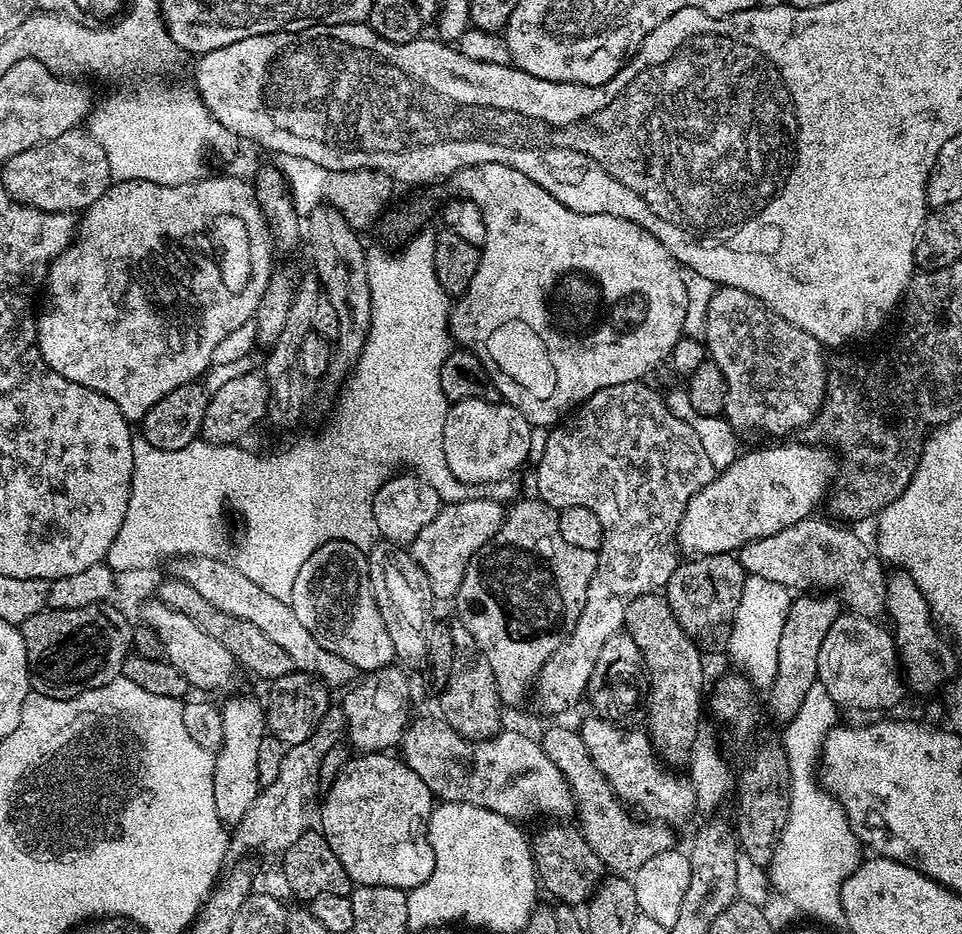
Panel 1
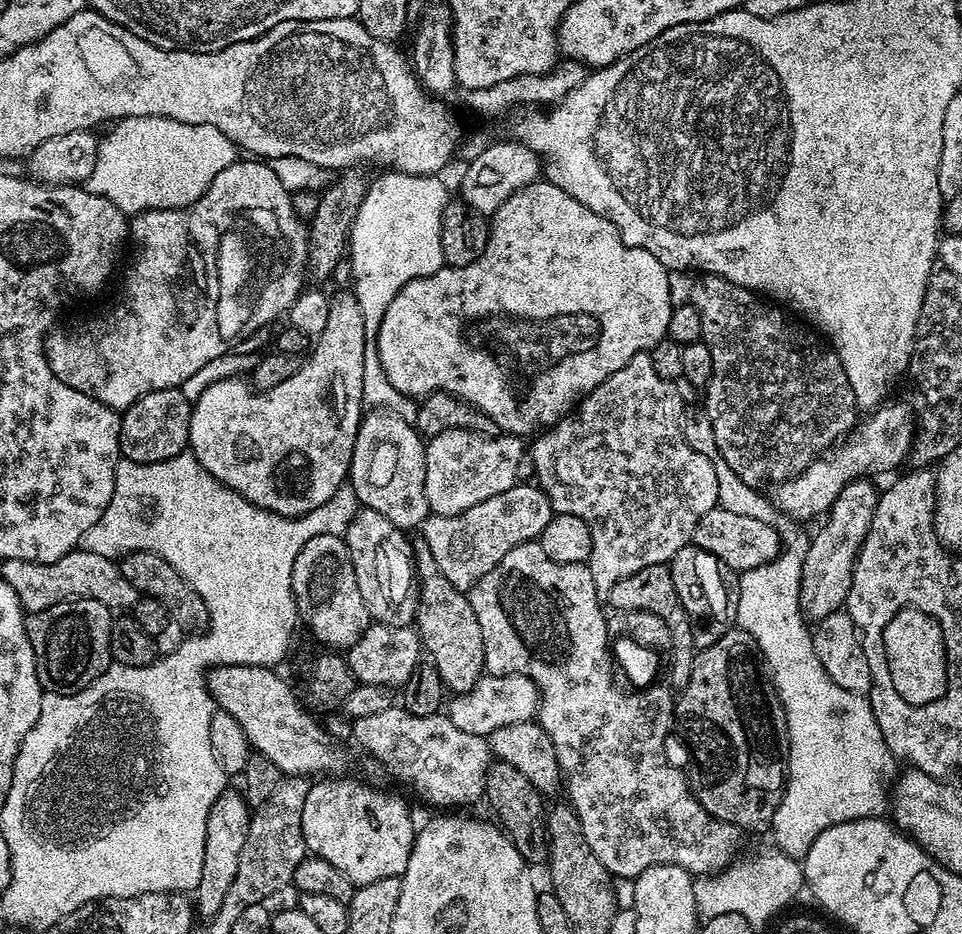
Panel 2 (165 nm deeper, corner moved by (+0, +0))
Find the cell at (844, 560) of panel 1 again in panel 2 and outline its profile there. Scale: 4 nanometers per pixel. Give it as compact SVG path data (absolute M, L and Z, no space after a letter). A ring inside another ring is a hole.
M718 506L710 510L710 514L702 514L698 526L694 526L691 543L714 554L714 558L730 566L737 574L749 572L776 559L782 551L779 534L766 521L747 516L744 512L735 512L732 508L735 507Z

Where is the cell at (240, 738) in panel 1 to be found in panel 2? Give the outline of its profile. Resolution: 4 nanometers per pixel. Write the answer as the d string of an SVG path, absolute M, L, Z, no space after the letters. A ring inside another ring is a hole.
M225 790L214 802L206 824L202 874L198 878L198 886L194 889L194 912L197 917L207 918L218 914L218 910L222 906L222 898L226 898L226 890L230 890L230 886L234 882L234 874L238 874L242 846L246 846L248 837L249 819L250 809L244 800L243 791Z

